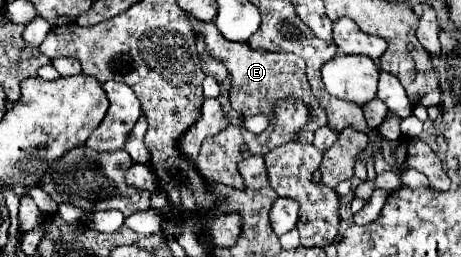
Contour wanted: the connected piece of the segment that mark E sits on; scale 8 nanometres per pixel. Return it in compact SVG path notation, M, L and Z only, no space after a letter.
M189 17L195 33L205 37L207 49L213 53L215 59L219 59L231 79L233 79L233 89L231 89L231 107L241 113L241 115L271 115L271 107L275 101L285 99L285 97L301 97L303 101L315 103L315 95L311 93L311 87L305 77L305 61L293 53L269 53L269 51L255 51L247 43L233 43L227 41L219 29L213 23L201 23L195 17Z

